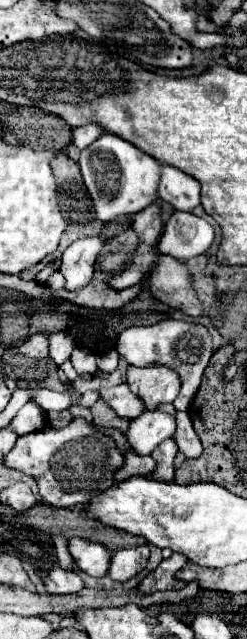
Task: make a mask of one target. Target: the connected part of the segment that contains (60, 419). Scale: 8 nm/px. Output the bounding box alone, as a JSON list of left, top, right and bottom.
[47,412,73,428]

